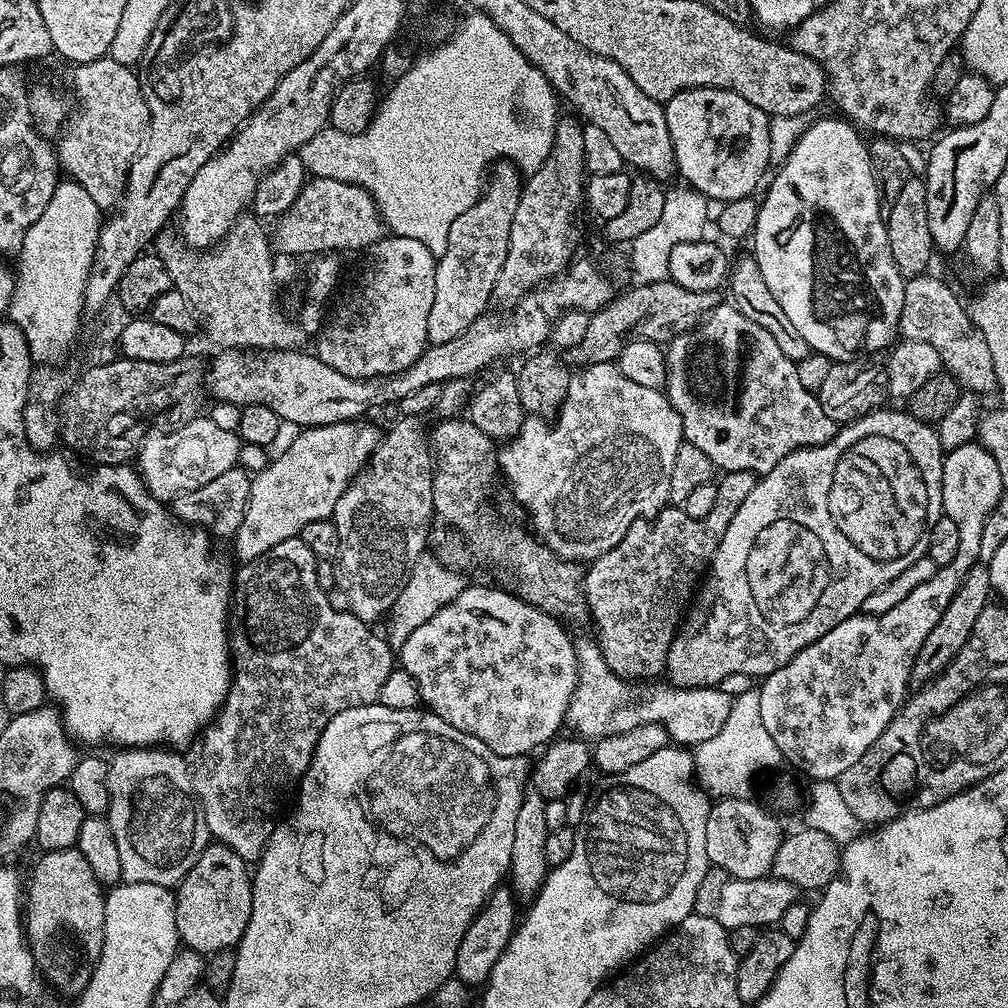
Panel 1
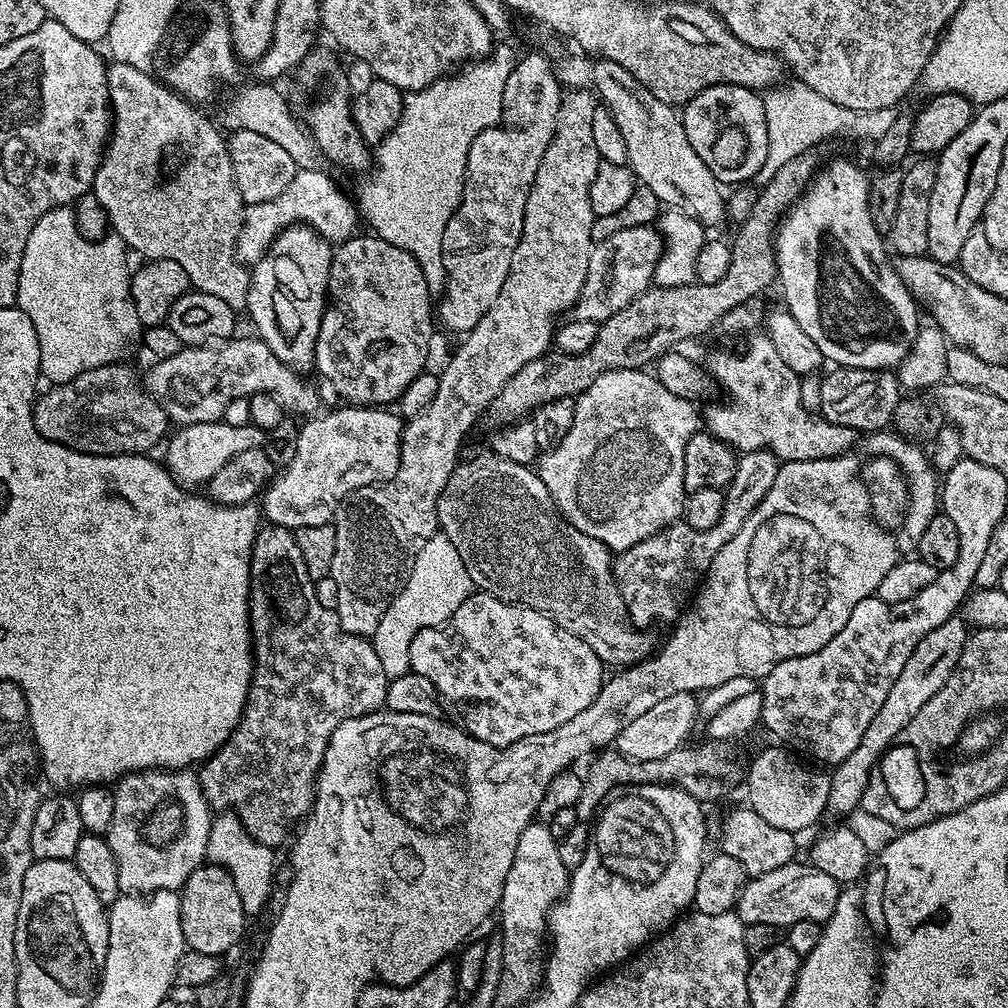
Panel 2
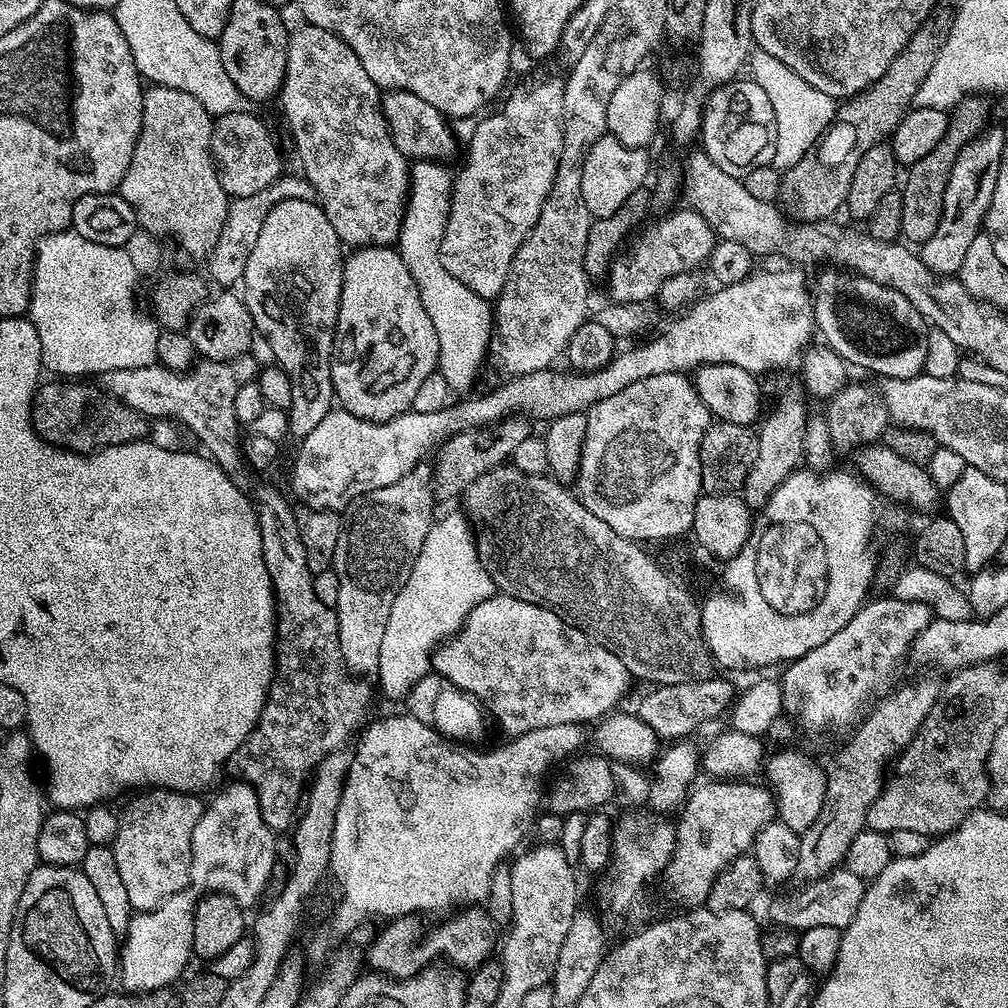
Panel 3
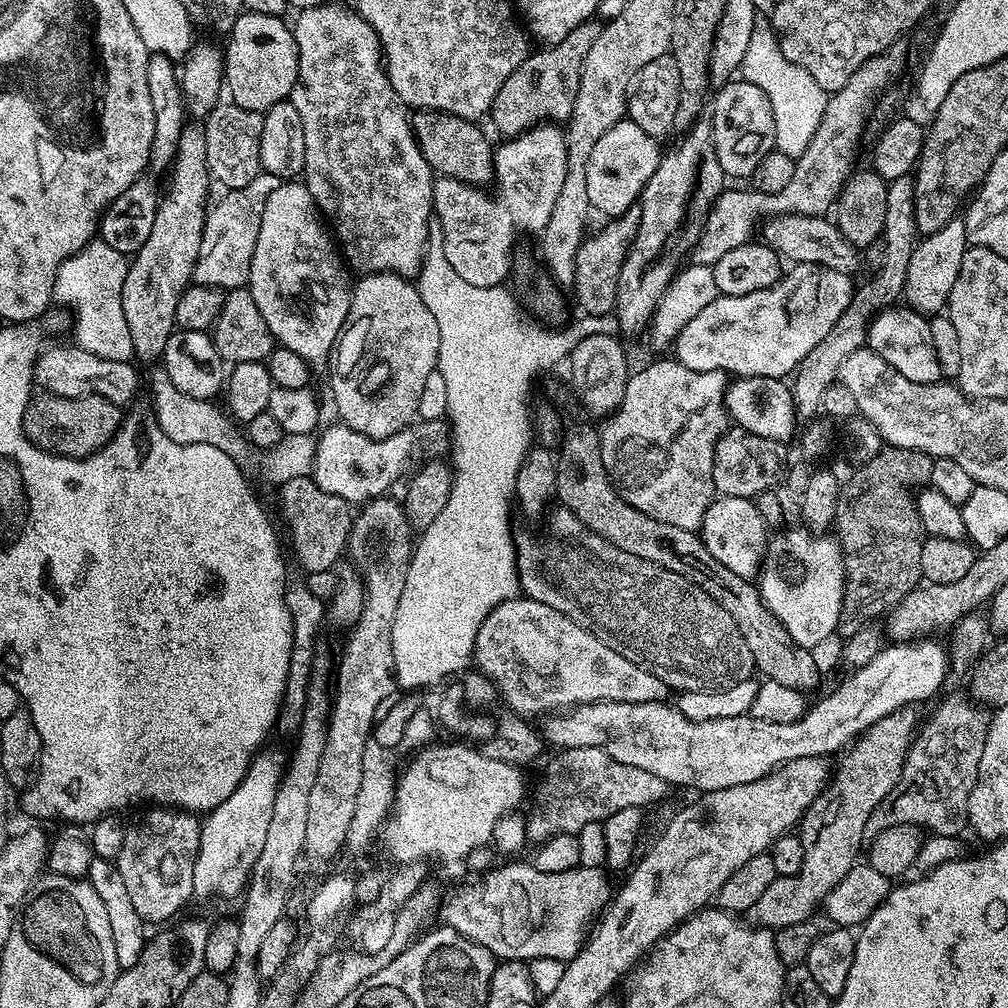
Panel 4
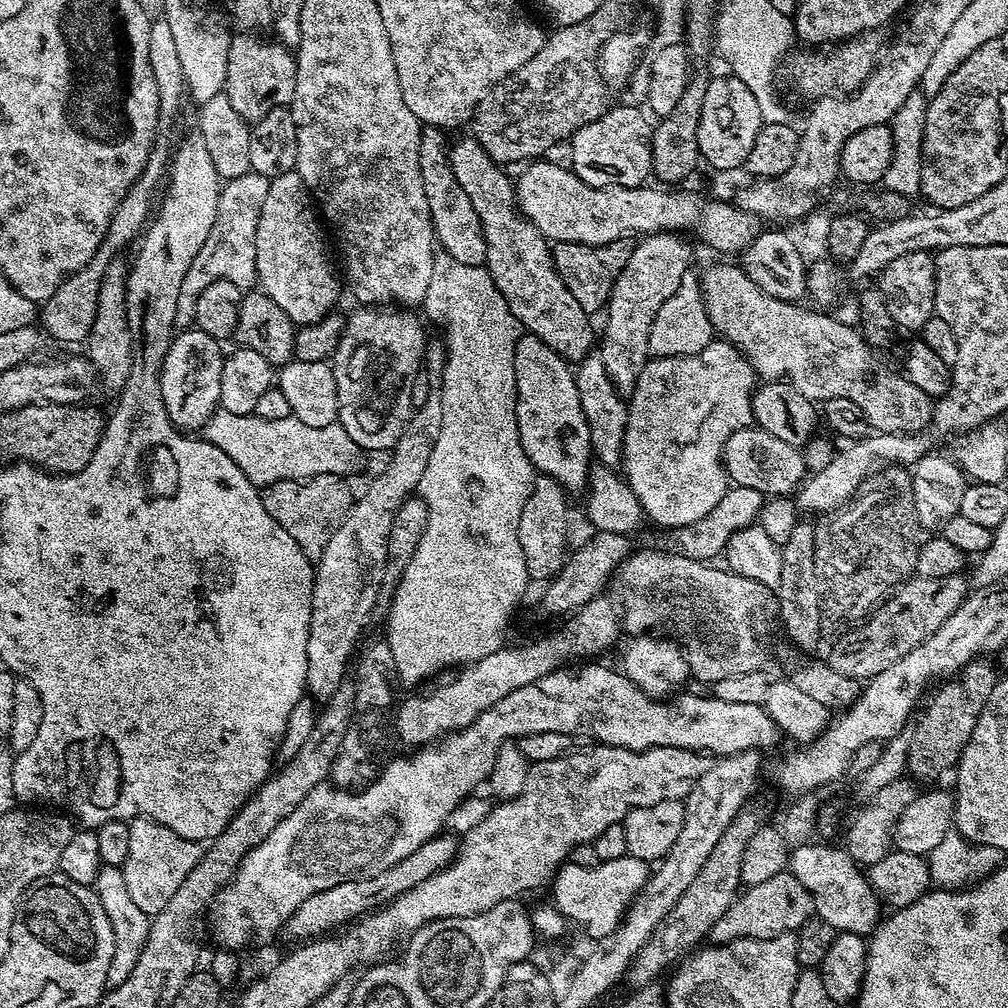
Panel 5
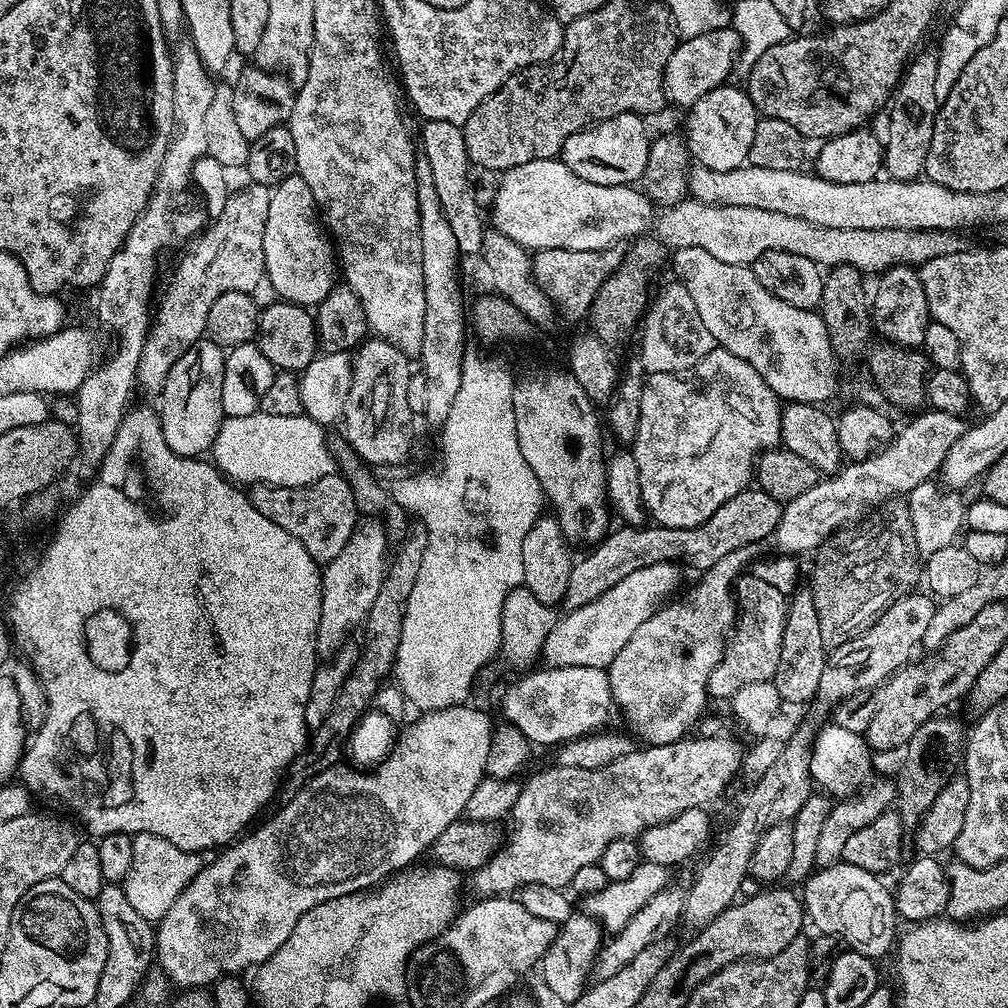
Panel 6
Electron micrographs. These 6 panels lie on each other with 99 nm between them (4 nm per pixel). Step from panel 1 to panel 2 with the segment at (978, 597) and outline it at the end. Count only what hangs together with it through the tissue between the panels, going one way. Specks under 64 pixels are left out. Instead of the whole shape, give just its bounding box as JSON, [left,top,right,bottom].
[827,615,970,818]

